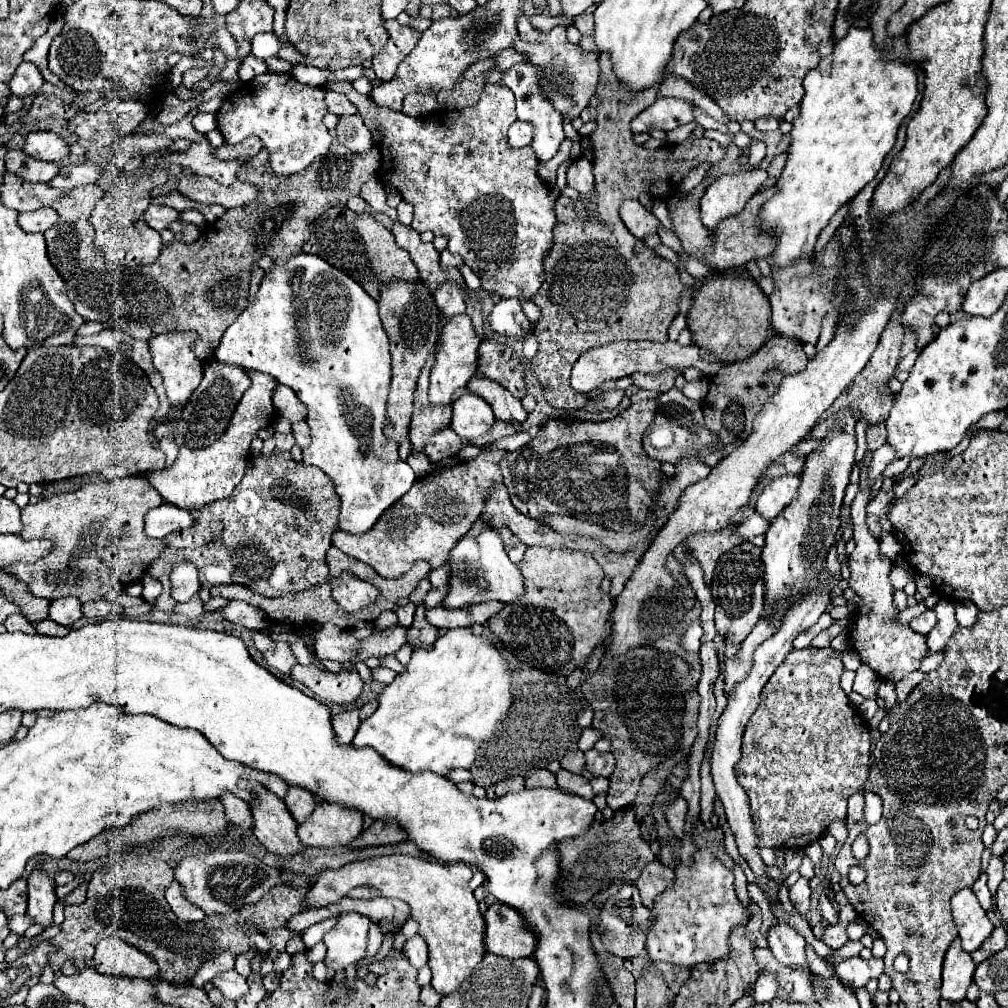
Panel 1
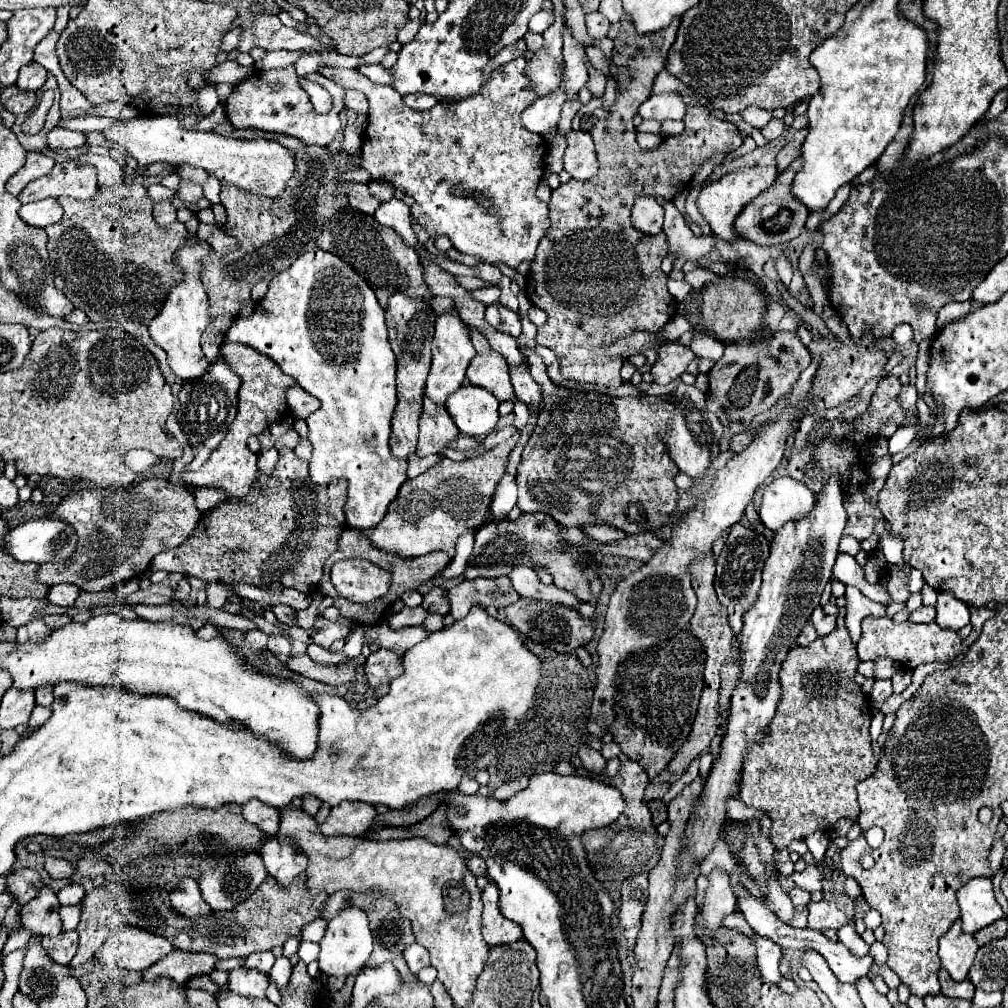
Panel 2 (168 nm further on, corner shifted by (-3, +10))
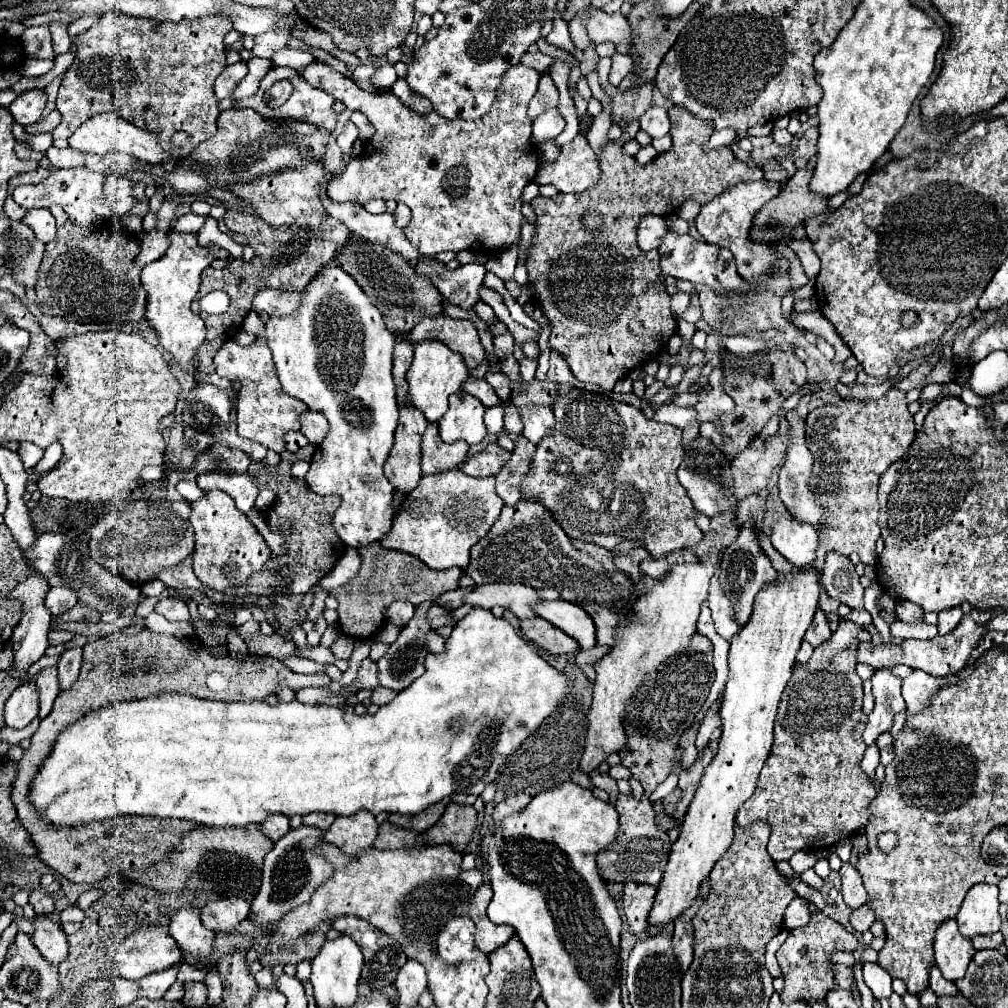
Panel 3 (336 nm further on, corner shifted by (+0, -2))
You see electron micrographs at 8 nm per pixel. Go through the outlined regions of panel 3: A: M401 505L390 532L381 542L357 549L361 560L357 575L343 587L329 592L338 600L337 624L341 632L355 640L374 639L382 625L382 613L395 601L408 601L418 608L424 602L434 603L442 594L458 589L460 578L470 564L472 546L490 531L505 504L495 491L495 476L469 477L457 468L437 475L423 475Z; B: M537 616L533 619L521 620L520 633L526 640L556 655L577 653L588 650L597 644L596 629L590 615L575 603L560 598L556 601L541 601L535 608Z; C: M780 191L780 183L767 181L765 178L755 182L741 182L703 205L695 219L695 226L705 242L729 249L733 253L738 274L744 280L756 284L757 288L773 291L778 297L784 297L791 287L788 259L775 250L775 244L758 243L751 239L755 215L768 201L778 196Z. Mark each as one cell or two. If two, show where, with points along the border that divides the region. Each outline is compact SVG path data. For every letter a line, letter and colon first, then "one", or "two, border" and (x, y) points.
A: two, border (381, 542), (388, 548), (415, 555), (432, 569), (456, 566), (463, 571)
B: two, border (537, 616), (545, 618), (563, 630), (579, 649)
C: one

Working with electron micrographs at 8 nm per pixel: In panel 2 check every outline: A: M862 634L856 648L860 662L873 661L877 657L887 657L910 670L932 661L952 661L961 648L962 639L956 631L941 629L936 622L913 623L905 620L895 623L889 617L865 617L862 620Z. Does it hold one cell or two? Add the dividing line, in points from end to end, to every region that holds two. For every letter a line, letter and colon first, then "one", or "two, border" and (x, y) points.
A: one

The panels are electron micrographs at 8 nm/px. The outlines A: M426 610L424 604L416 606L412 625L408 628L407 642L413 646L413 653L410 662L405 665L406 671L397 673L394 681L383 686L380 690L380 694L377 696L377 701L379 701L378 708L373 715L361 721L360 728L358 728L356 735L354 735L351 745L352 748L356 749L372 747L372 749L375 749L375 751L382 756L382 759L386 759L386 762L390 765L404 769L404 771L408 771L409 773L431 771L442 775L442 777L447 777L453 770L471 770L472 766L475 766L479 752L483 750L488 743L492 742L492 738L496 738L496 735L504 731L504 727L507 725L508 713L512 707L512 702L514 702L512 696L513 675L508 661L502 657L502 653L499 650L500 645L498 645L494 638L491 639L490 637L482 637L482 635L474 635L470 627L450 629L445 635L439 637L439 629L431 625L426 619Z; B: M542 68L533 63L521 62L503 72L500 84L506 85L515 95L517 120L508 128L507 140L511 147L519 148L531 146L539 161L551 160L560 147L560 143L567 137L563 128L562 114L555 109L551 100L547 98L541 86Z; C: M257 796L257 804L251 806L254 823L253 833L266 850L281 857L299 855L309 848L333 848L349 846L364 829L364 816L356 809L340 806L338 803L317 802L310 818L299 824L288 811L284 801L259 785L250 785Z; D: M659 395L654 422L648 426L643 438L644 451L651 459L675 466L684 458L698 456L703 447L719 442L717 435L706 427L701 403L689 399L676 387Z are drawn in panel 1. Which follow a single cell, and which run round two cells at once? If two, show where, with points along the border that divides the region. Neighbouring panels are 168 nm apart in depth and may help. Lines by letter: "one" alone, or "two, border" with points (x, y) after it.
A: two, border (438, 636), (429, 645), (420, 645), (413, 648)
B: two, border (517, 120), (527, 120), (533, 125), (534, 131), (531, 145)
C: two, border (299, 824), (296, 833), (299, 840), (307, 848)
D: one

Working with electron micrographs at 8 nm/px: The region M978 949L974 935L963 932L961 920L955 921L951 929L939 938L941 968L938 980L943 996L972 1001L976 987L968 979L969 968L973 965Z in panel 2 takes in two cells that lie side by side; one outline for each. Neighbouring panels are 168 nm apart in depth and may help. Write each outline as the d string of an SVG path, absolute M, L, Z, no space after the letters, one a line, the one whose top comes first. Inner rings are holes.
M961 920L955 921L951 929L939 938L941 968L945 968L951 979L965 981L969 978L969 968L973 965L978 949L974 935L963 932Z
M945 968L938 971L938 980L941 987L941 994L946 997L955 999L964 999L971 1002L975 993L975 985L971 984L970 979L965 981L955 981L951 979Z

